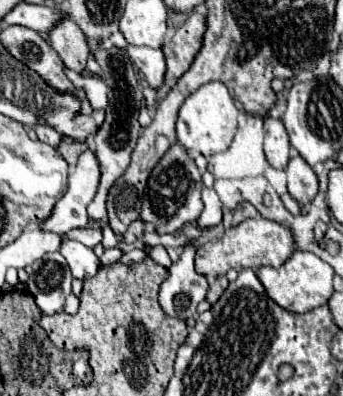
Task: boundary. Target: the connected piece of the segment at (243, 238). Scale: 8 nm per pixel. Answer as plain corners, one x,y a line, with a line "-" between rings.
258,215
254,219
244,219
236,227
226,229
222,237
200,245
196,253
196,271
200,271
206,277
218,277
226,275
228,269
246,269
246,267
258,269
262,265
280,267
294,251
296,251
296,241
292,231
282,223

